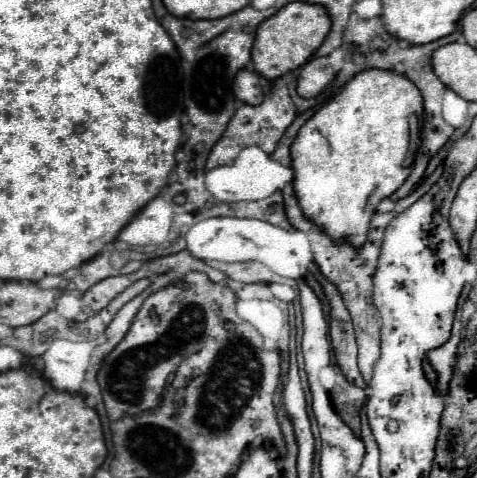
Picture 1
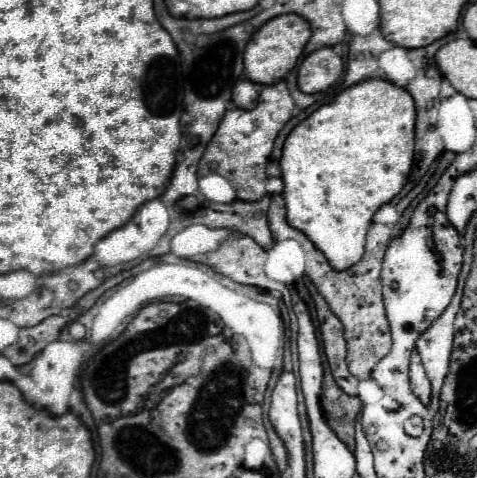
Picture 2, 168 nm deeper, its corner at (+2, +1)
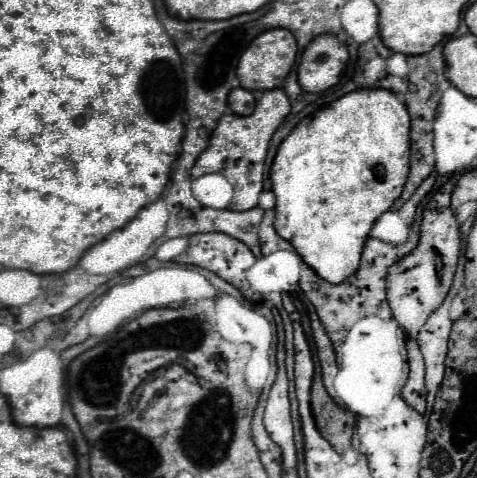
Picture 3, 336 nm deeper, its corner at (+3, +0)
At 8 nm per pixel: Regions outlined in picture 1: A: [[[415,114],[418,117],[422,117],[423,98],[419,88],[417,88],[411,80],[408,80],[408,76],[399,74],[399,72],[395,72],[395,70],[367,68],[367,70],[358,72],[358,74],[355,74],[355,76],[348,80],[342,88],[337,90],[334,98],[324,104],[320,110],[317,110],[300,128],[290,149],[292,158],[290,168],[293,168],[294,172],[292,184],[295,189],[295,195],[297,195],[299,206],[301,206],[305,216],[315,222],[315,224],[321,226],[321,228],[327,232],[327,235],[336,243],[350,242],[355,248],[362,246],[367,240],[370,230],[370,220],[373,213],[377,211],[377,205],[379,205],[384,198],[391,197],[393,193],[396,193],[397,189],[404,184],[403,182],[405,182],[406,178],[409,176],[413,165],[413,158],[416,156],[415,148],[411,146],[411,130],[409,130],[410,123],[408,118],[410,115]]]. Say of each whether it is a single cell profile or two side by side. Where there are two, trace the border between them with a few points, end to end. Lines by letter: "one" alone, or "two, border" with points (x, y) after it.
A: one

